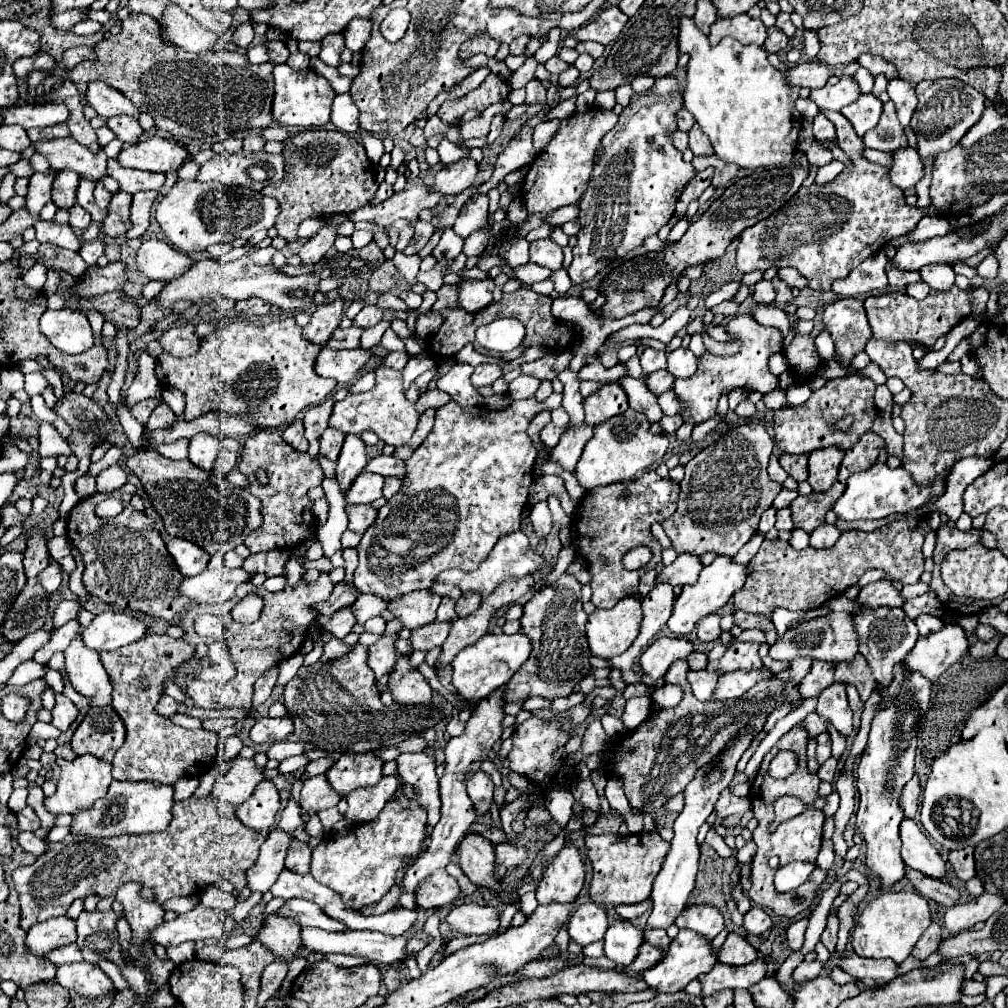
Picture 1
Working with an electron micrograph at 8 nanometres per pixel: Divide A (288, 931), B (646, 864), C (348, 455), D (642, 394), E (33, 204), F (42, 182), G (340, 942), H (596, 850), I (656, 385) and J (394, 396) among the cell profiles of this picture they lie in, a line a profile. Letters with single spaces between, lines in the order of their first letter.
A
B H
C
D
E F
G
I
J

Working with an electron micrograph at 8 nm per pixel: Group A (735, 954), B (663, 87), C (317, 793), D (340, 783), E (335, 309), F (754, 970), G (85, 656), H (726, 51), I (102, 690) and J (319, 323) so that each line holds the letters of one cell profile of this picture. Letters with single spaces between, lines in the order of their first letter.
A
B
C
D
E J
F
G I
H

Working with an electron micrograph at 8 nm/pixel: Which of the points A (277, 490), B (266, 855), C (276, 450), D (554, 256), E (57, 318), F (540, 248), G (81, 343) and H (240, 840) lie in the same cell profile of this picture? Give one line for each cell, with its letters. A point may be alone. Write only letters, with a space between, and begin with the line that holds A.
A C
B
D F
E G
H

